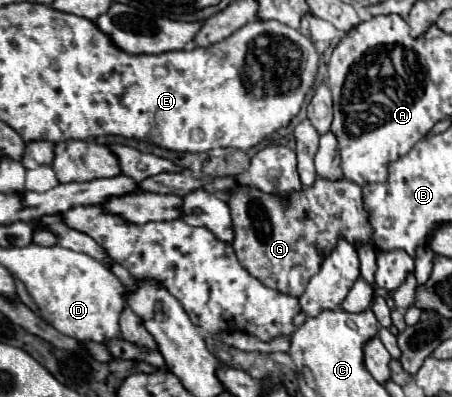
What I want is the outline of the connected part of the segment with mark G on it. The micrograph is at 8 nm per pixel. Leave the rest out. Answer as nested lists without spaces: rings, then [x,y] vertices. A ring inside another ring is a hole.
[[[318,179],[312,187],[304,187],[300,193],[294,193],[288,207],[284,207],[278,197],[266,195],[254,187],[236,187],[230,193],[228,205],[232,213],[232,223],[234,223],[232,247],[242,267],[266,287],[278,293],[286,293],[290,297],[302,295],[310,277],[318,273],[318,267],[322,265],[324,255],[328,255],[336,247],[338,235],[344,235],[352,245],[358,245],[362,241],[370,241],[370,233],[372,233],[364,211],[364,203],[362,203],[362,189],[348,179],[342,179],[342,181]]]

